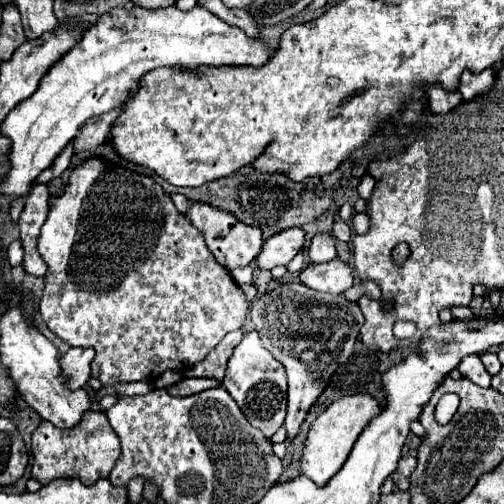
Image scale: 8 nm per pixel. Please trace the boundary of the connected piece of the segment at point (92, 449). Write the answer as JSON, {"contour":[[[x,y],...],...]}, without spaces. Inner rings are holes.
{"contour":[[[87,410],[83,420],[73,428],[55,428],[51,422],[41,422],[31,438],[33,444],[33,470],[31,478],[49,484],[55,478],[79,478],[83,484],[95,484],[107,478],[113,464],[121,456],[121,444],[103,412]],[[81,472],[81,474],[79,474]]]}

